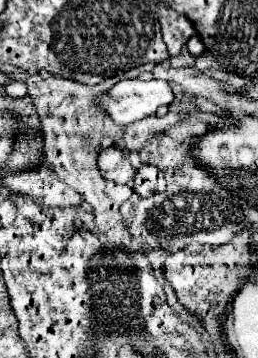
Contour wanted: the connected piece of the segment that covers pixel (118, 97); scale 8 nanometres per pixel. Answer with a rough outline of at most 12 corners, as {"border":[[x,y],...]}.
{"border":[[160,79],[120,81],[98,99],[120,125],[170,105]]}

